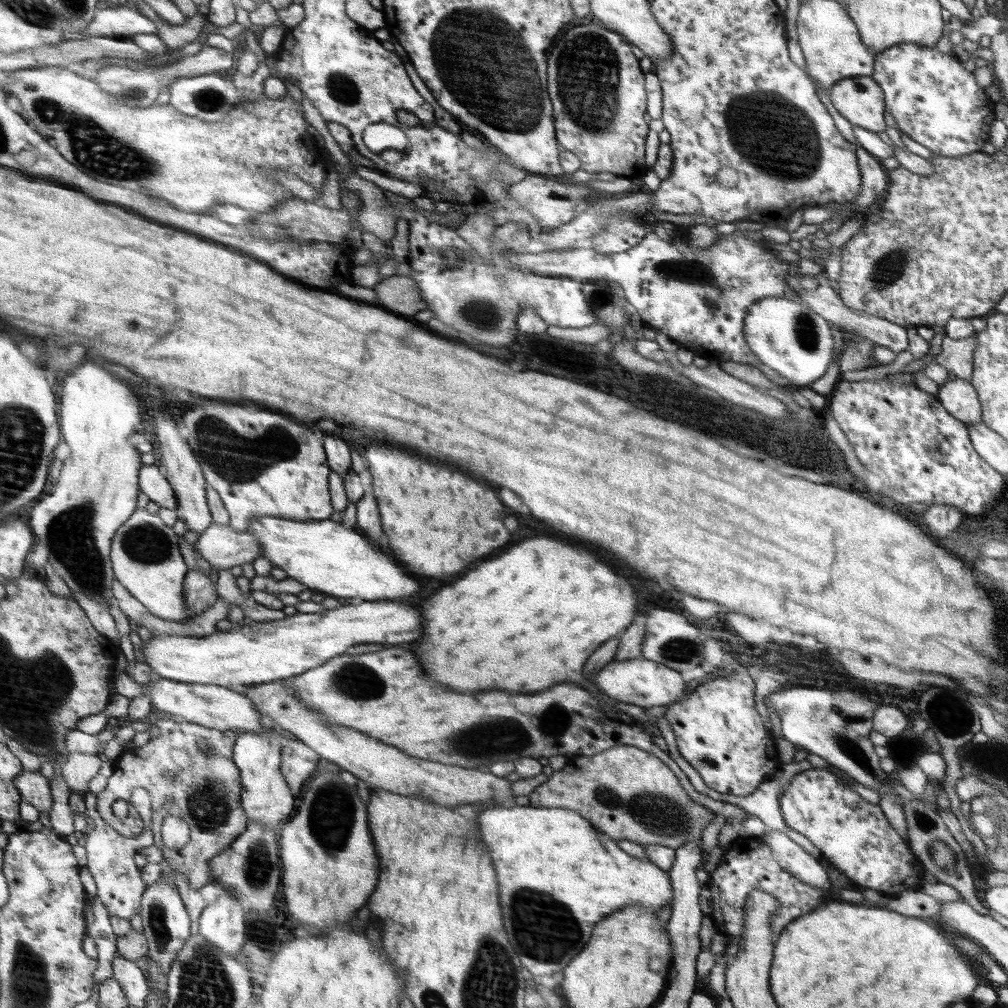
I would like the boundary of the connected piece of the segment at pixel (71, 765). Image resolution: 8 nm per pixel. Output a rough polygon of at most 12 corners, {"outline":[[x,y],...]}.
{"outline":[[96,753],[68,754],[64,777],[72,792],[84,797],[100,774]]}

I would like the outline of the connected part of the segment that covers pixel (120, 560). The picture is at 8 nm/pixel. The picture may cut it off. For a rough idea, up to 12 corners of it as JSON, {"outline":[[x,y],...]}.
{"outline":[[160,513],[117,533],[120,582],[156,616],[188,621],[191,568]]}

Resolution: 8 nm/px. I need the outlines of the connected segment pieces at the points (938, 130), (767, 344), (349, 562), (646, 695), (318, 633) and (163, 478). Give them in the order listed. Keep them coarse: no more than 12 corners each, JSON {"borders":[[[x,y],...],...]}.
{"borders":[[[875,54],[891,122],[940,156],[990,142],[994,106],[956,58]],[[770,296],[752,304],[744,340],[796,389],[834,358],[828,322]],[[264,516],[272,565],[325,596],[384,600],[420,584],[338,521]],[[645,659],[612,660],[598,690],[645,709],[688,694],[680,672]],[[362,602],[207,637],[153,635],[161,678],[294,678],[360,643],[422,638],[422,616]],[[145,465],[140,486],[152,501],[178,510],[163,467]]]}

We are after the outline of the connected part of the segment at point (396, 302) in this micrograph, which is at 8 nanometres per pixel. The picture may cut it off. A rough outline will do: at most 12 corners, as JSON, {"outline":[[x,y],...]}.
{"outline":[[392,275],[373,286],[378,302],[402,314],[426,310],[414,279]]}

